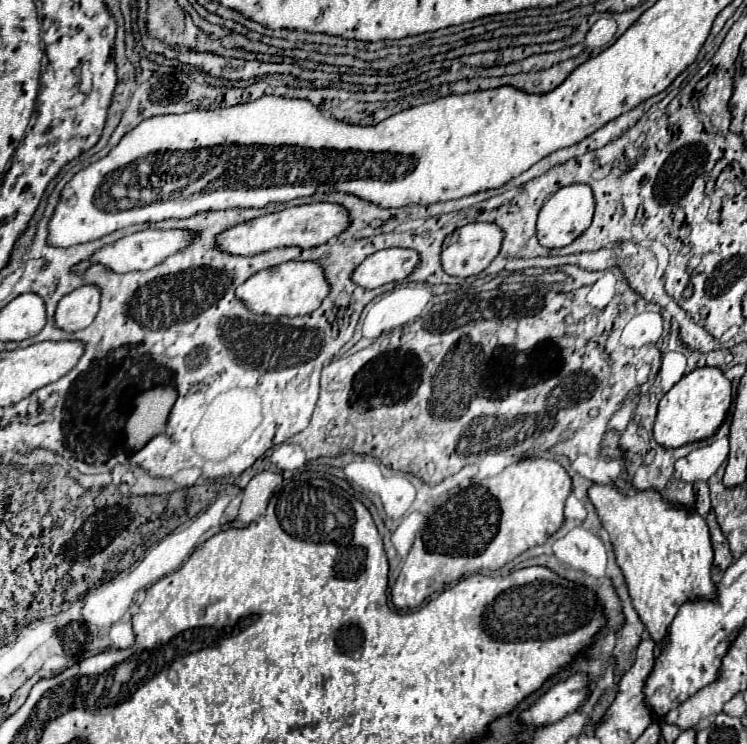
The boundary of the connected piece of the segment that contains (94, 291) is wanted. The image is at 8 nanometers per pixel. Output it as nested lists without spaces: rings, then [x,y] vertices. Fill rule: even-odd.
[[[85,284],[61,298],[55,310],[55,324],[67,332],[87,328],[99,312],[101,292],[97,284]]]

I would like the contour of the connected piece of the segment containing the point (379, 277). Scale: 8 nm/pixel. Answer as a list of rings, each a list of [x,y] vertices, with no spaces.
[[[385,248],[369,258],[365,258],[355,274],[353,280],[363,288],[377,288],[389,282],[405,280],[417,266],[421,264],[419,252],[409,248]]]

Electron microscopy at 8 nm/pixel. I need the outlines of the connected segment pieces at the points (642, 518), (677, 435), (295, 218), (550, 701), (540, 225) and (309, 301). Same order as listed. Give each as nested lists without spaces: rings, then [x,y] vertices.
[[[593,484],[589,488],[589,500],[593,502],[603,528],[611,536],[611,544],[615,550],[615,558],[619,568],[623,570],[629,596],[633,598],[633,606],[641,616],[641,622],[649,630],[649,636],[655,640],[657,648],[663,648],[667,642],[667,630],[679,610],[679,606],[687,600],[715,600],[717,588],[711,580],[713,566],[713,548],[709,542],[709,530],[705,520],[687,508],[675,508],[661,502],[659,492],[645,490],[635,496],[621,496],[611,486]]]
[[[697,368],[685,374],[659,402],[653,436],[663,448],[679,448],[689,442],[705,440],[717,432],[729,406],[731,406],[731,382],[719,368]]]
[[[315,202],[315,204],[293,206],[275,214],[267,214],[251,222],[243,222],[219,234],[217,242],[221,250],[227,250],[231,254],[241,254],[241,256],[251,256],[251,254],[273,250],[273,248],[285,248],[285,246],[315,248],[343,234],[349,228],[349,224],[351,224],[351,216],[345,206],[333,204],[333,202]]]
[[[575,674],[563,682],[557,682],[549,692],[545,692],[529,710],[525,710],[519,720],[531,726],[547,726],[563,720],[567,714],[575,712],[587,694],[587,678]]]
[[[571,184],[565,188],[559,188],[541,208],[539,220],[537,220],[537,240],[545,248],[563,248],[571,244],[575,238],[579,238],[591,224],[595,212],[595,196],[591,186],[587,184]]]
[[[283,262],[279,266],[253,274],[237,290],[237,298],[255,314],[271,316],[307,316],[315,312],[329,294],[329,280],[317,262]]]

